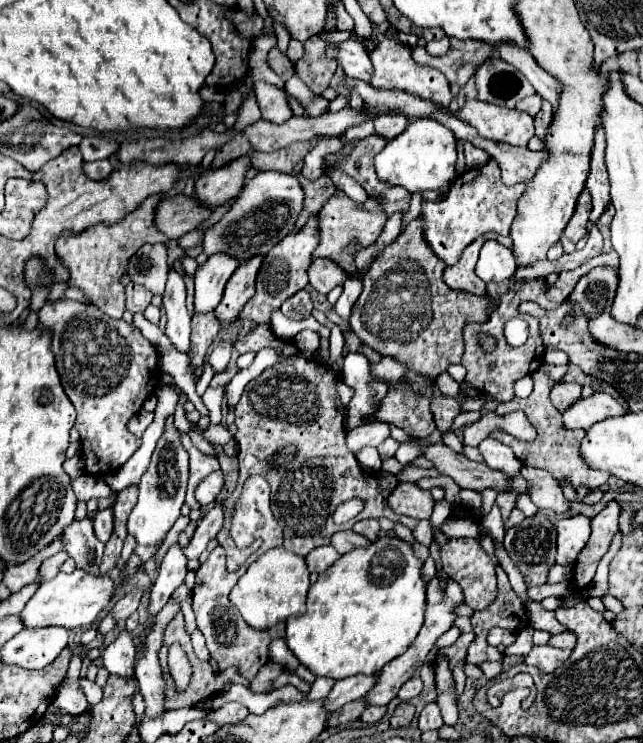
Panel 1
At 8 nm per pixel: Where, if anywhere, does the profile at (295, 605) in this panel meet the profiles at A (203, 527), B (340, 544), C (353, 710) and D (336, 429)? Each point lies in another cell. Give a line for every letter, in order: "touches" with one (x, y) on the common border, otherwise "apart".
A: apart
B: apart
C: apart
D: touches (293, 552)

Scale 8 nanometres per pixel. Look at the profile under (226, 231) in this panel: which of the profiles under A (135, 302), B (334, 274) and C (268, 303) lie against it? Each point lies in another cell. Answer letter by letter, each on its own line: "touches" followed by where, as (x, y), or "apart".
A: apart
B: apart
C: touches (279, 242)

